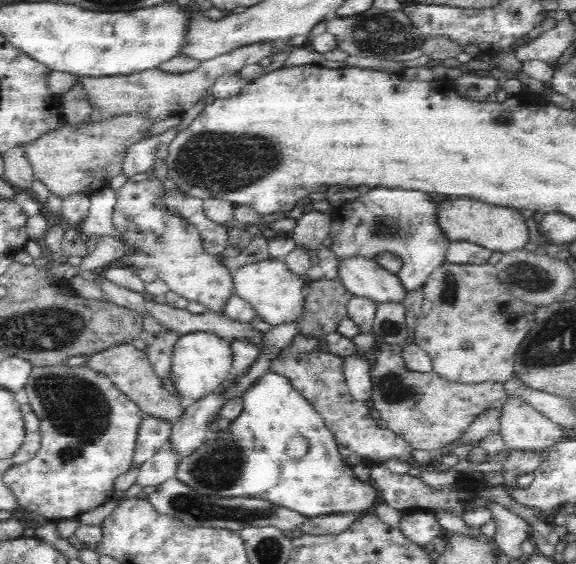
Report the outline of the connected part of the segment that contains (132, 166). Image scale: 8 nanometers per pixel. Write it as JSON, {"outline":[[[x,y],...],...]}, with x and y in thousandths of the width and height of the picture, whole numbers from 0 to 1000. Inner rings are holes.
{"outline":[[[309,222],[293,227],[273,241],[247,245],[243,254],[222,262],[222,271],[212,289],[212,307],[226,319],[233,310],[252,310],[260,303],[271,282],[271,270],[278,257],[299,255],[299,248],[311,236]]]}

